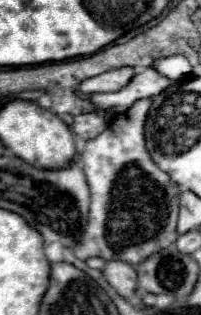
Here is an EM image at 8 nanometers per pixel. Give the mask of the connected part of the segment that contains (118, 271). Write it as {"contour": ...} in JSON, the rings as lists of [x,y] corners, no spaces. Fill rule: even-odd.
{"contour":[[[109,261],[103,269],[103,277],[107,283],[125,299],[131,299],[137,289],[135,269],[125,261]]]}

